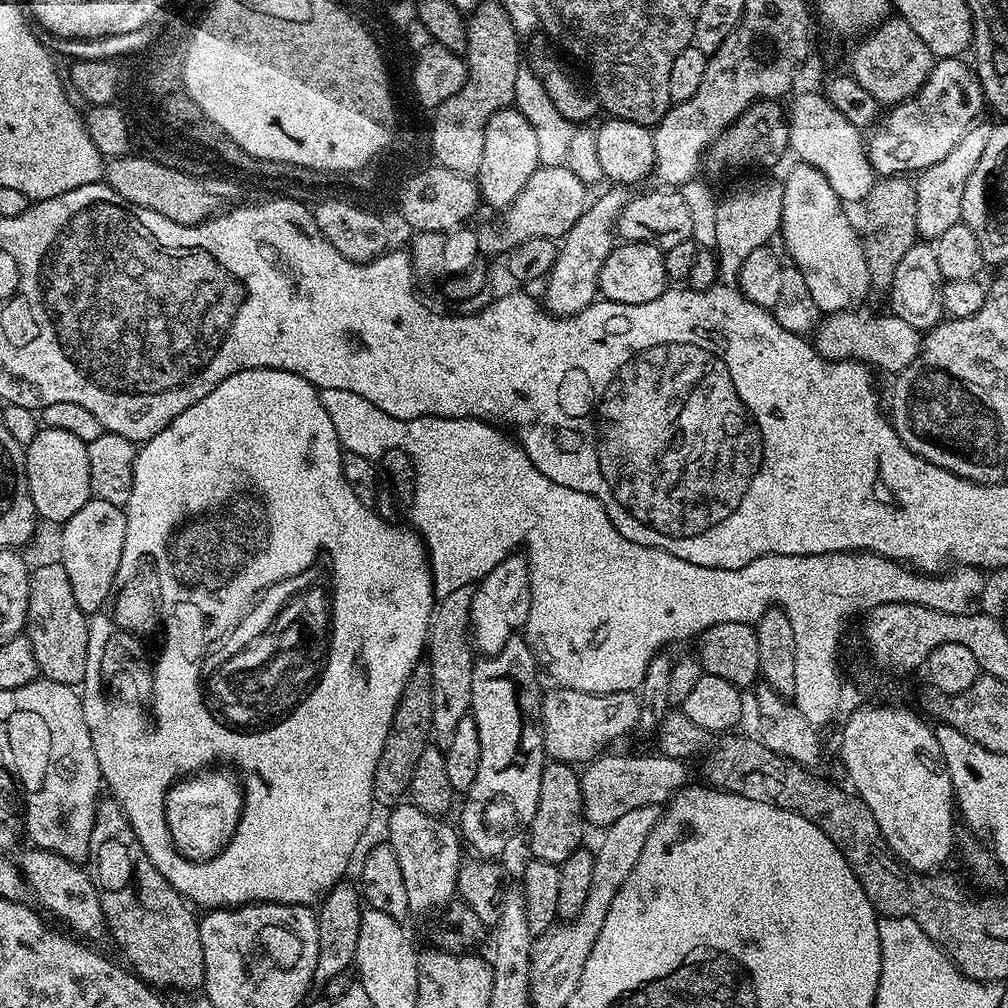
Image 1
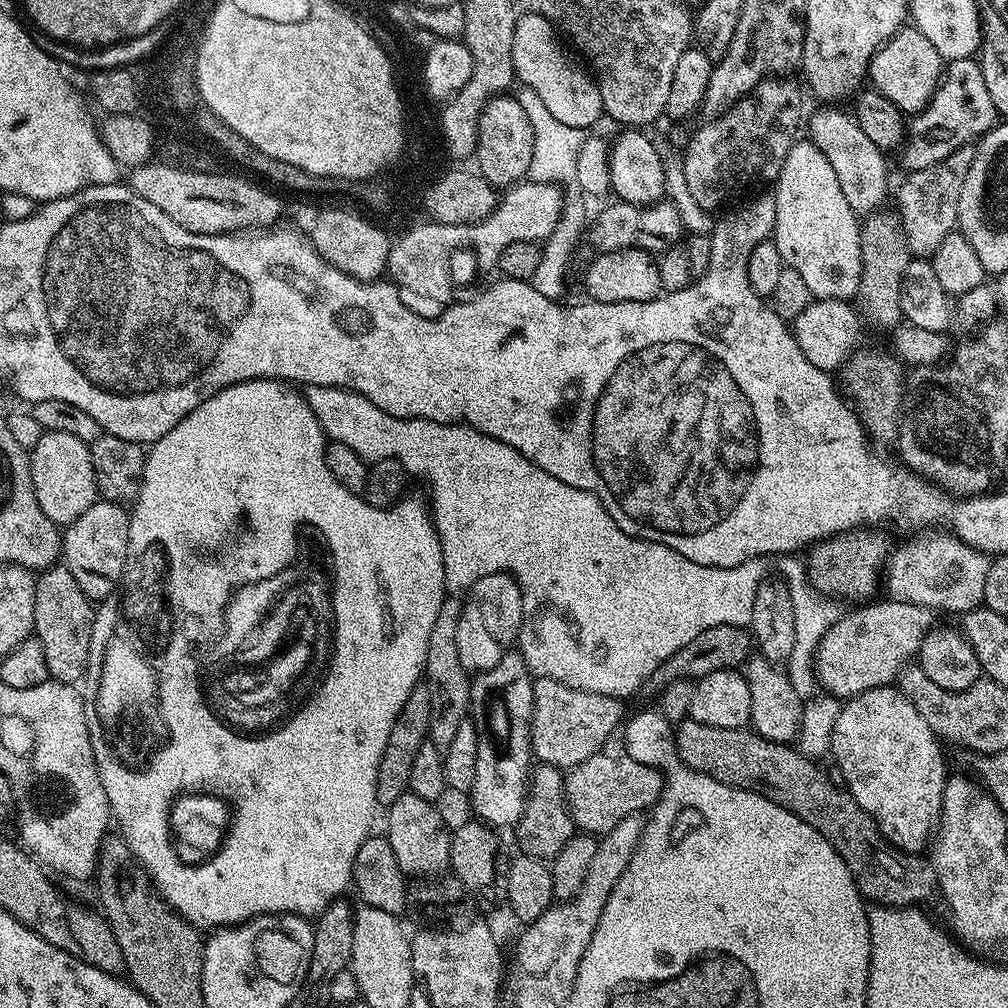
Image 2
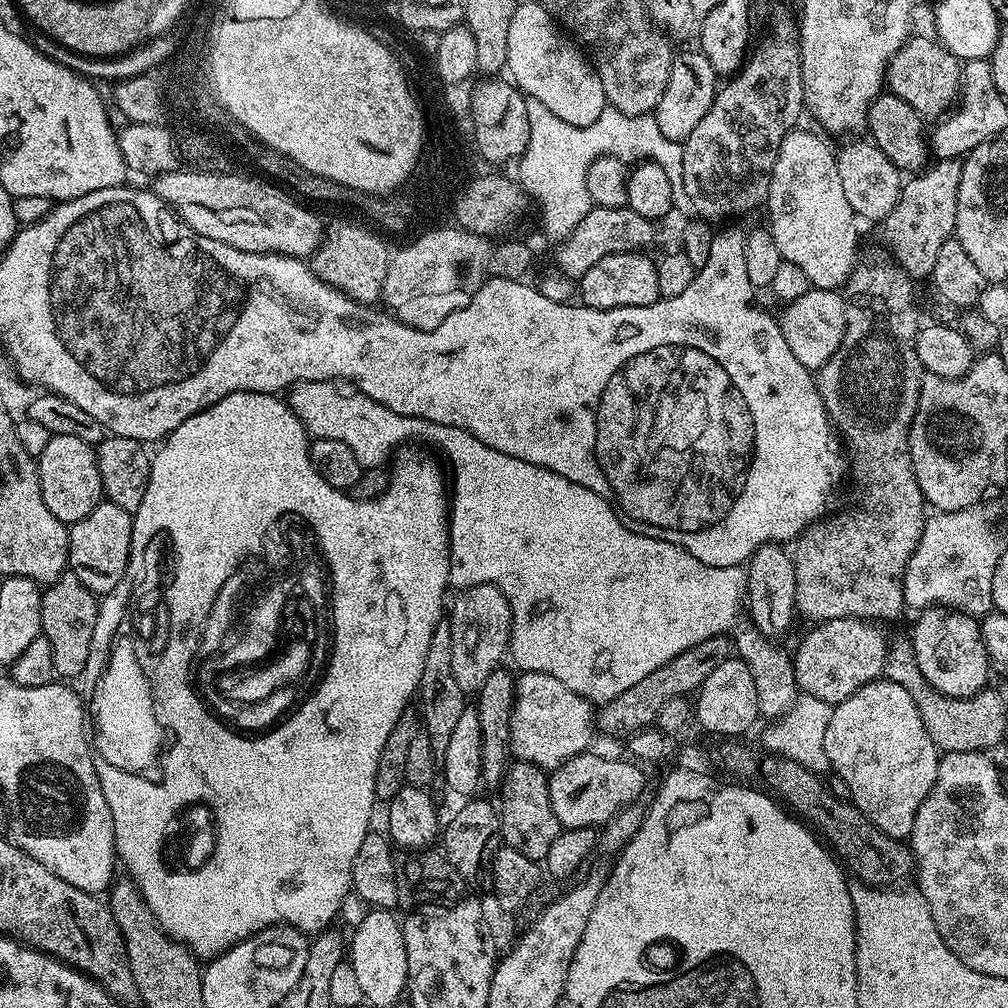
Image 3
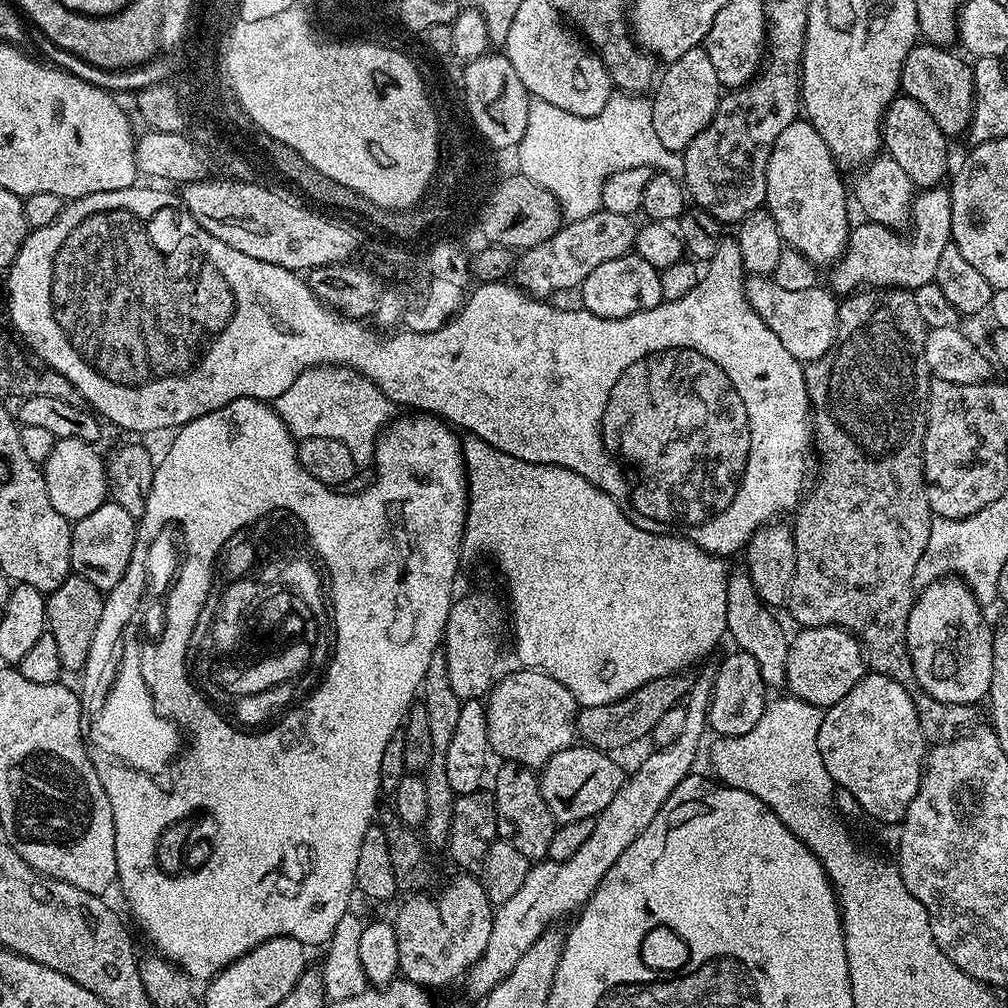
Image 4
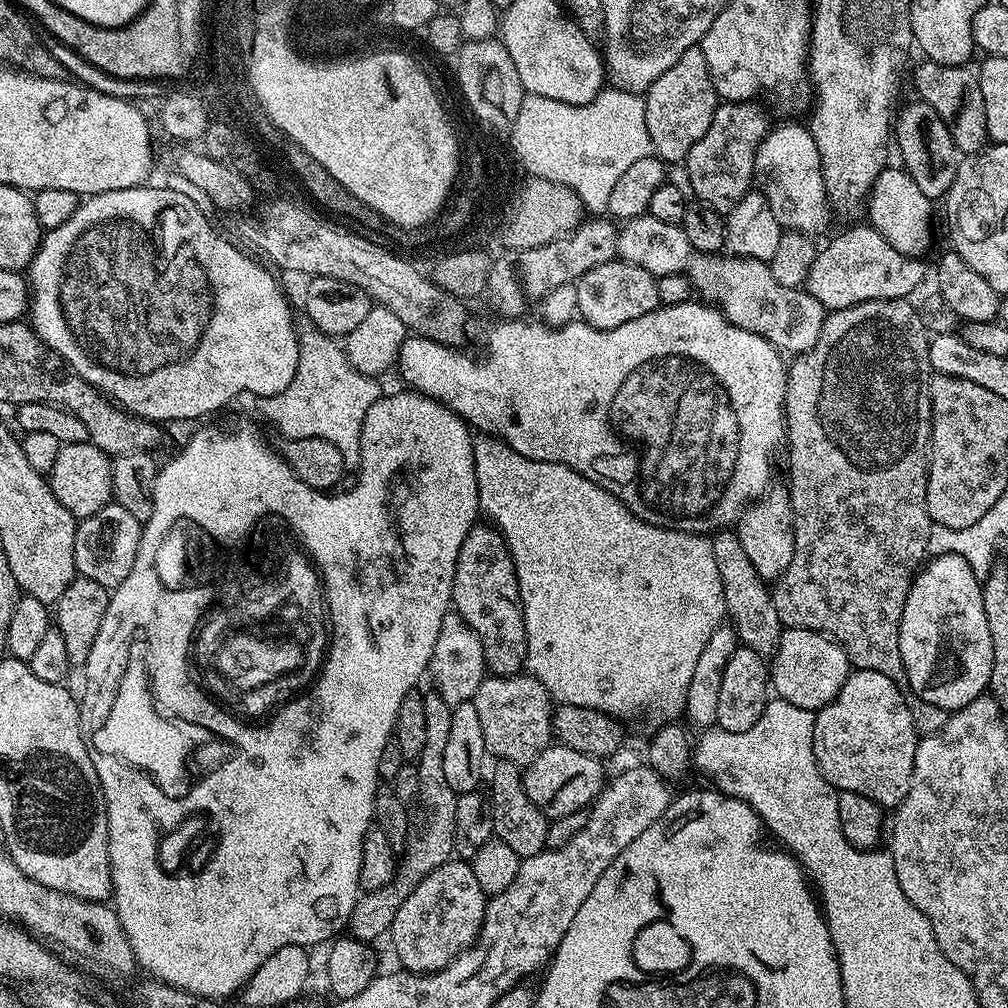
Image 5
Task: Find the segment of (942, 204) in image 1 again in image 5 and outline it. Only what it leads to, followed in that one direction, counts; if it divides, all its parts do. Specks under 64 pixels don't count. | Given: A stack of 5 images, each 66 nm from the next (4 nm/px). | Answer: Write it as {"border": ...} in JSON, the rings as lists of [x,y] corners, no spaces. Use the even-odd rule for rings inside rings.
{"border":[[[867,223],[860,224],[857,228],[848,228],[845,232],[840,232],[828,245],[821,247],[817,251],[814,258],[814,264],[810,266],[810,274],[808,275],[808,282],[806,291],[814,298],[818,298],[818,302],[826,310],[835,310],[838,308],[845,308],[846,306],[854,306],[858,302],[870,302],[871,300],[902,300],[911,297],[911,292],[919,286],[924,280],[924,260],[915,256],[904,256],[898,250],[894,250],[894,246],[890,246],[890,242],[886,242],[886,238],[882,238],[882,234],[878,234],[876,229],[869,226]]]}

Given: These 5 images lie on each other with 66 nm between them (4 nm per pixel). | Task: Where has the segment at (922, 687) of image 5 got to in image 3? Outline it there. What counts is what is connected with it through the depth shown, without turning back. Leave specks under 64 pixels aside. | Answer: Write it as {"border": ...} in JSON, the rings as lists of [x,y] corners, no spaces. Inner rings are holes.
{"border":[[[933,606],[919,613],[910,639],[914,658],[918,658],[918,670],[926,674],[926,682],[947,696],[973,696],[989,683],[990,661],[982,642],[980,620],[955,608]]]}

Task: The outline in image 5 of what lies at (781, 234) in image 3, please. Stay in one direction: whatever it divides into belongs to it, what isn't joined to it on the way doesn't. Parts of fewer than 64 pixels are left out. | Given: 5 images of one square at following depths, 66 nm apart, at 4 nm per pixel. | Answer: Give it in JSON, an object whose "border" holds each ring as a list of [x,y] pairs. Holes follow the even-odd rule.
{"border":[[[796,122],[771,129],[755,152],[755,177],[760,191],[770,203],[780,227],[787,231],[817,235],[828,224],[830,205],[825,194],[821,155],[811,129]]]}

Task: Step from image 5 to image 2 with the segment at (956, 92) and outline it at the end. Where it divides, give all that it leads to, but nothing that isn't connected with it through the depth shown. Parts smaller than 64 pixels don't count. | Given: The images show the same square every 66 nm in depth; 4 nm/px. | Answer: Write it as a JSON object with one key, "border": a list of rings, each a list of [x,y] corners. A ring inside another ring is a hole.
{"border":[[[905,26],[898,29],[872,55],[868,62],[867,79],[871,87],[881,92],[886,98],[890,98],[890,102],[899,104],[901,112],[915,114],[921,112],[932,100],[944,76],[945,67],[945,60],[938,54],[938,50],[934,50],[934,45],[926,39],[926,34],[919,32],[915,26]],[[900,88],[904,91],[901,96]]]}

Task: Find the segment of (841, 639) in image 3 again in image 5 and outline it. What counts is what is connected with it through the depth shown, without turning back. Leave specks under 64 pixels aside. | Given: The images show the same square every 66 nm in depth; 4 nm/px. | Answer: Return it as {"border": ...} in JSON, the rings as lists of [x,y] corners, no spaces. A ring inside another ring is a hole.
{"border":[[[784,628],[780,633],[778,646],[770,656],[770,688],[779,699],[817,713],[835,698],[838,690],[842,690],[849,671],[848,655],[844,652],[844,647],[831,636],[825,636],[824,633],[809,628]]]}

